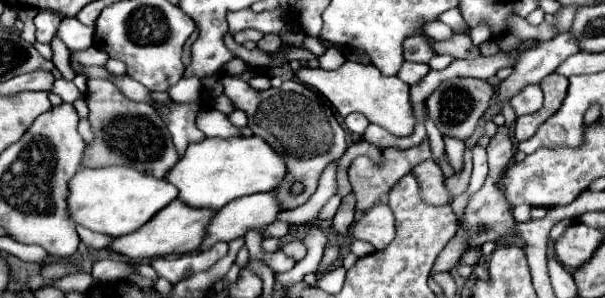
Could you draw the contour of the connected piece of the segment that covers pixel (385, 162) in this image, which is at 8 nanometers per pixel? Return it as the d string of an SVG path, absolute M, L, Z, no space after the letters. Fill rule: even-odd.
M429 138L423 140L419 146L413 148L385 148L381 150L381 166L375 164L371 158L367 156L359 156L351 168L349 168L349 180L353 186L353 194L357 196L357 210L369 210L371 206L375 206L377 202L387 200L387 194L391 192L391 188L401 180L401 176L405 176L407 172L411 172L417 164L421 164L423 160L431 158L431 144Z

